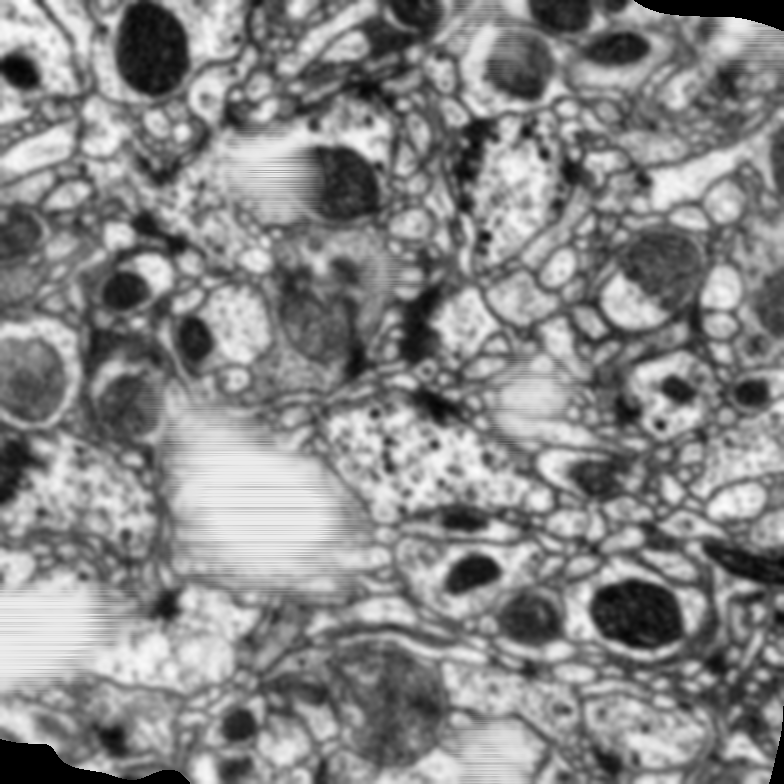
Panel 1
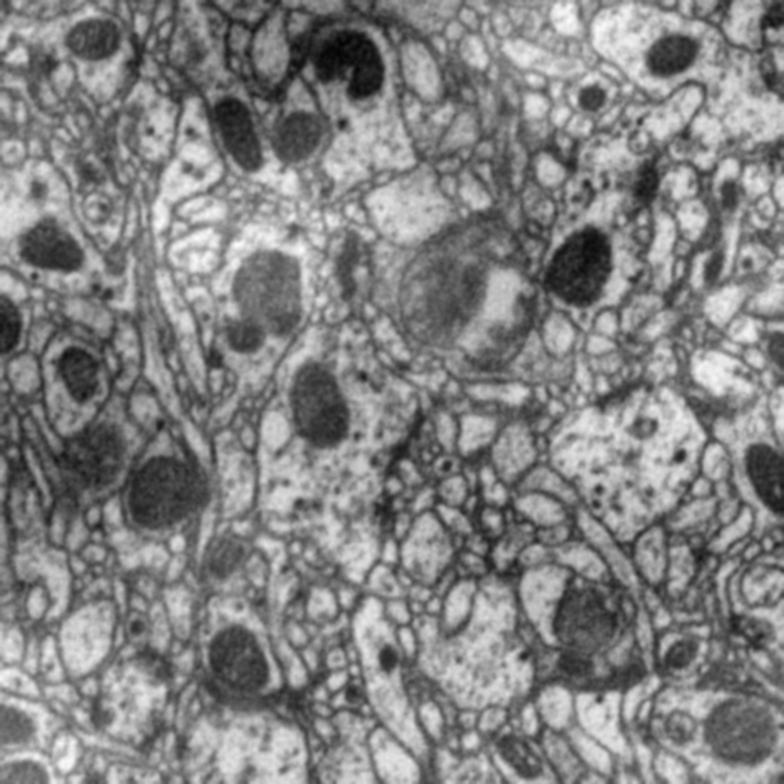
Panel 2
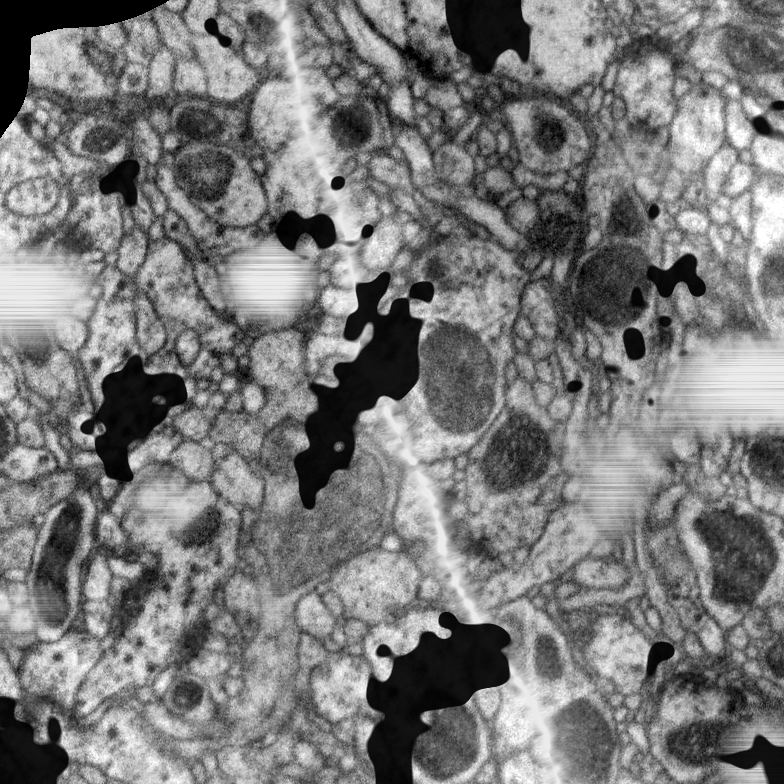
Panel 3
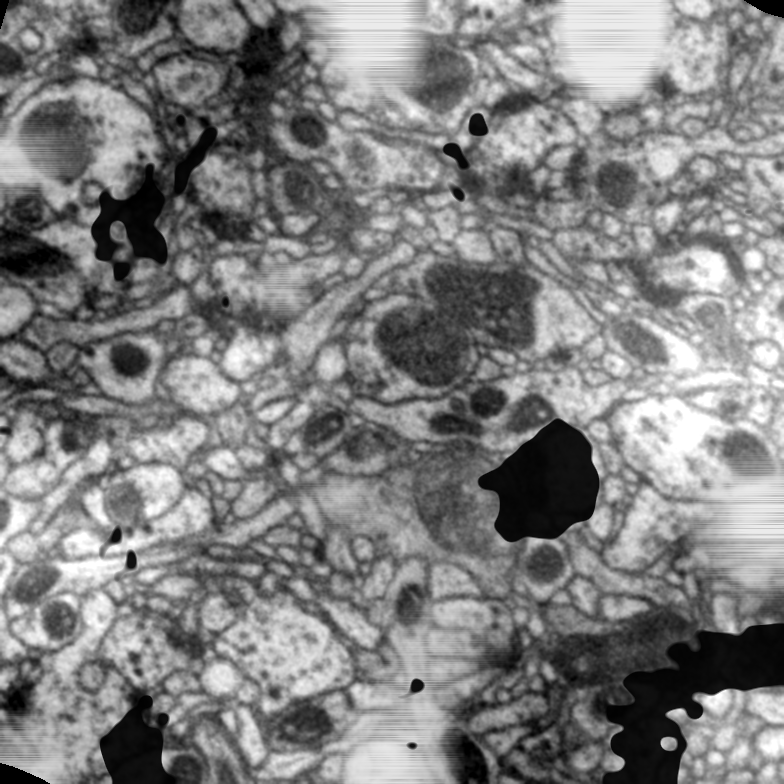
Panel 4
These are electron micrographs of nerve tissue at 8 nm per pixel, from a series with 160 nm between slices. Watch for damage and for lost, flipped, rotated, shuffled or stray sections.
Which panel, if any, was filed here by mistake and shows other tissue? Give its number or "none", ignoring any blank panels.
none

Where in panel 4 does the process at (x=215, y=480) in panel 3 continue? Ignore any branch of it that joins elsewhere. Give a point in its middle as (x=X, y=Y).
(x=446, y=578)

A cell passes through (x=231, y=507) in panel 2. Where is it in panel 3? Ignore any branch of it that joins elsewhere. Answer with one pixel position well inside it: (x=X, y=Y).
(x=536, y=305)

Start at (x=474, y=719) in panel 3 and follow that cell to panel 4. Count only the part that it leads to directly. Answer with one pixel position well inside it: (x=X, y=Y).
(x=687, y=452)

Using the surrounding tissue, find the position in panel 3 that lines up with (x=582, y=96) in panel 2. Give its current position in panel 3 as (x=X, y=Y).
(x=202, y=694)

